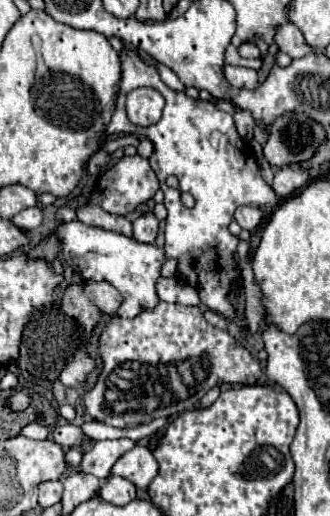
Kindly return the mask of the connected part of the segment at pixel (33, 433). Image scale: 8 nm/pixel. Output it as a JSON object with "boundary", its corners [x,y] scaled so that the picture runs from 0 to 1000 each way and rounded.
{"boundary":[[[85,820],[79,828],[61,831],[61,843],[85,847],[85,851],[145,851],[145,831],[121,820]]]}

